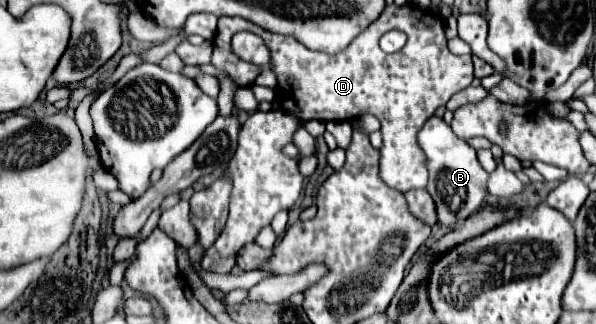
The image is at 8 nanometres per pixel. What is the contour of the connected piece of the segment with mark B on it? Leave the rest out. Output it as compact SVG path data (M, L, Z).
M439 117L427 119L427 123L417 135L417 143L427 157L427 171L429 171L427 193L435 201L437 223L451 227L459 221L465 221L485 201L487 181L489 181L489 173L479 165L475 149L469 147L463 139L455 137L453 129Z

